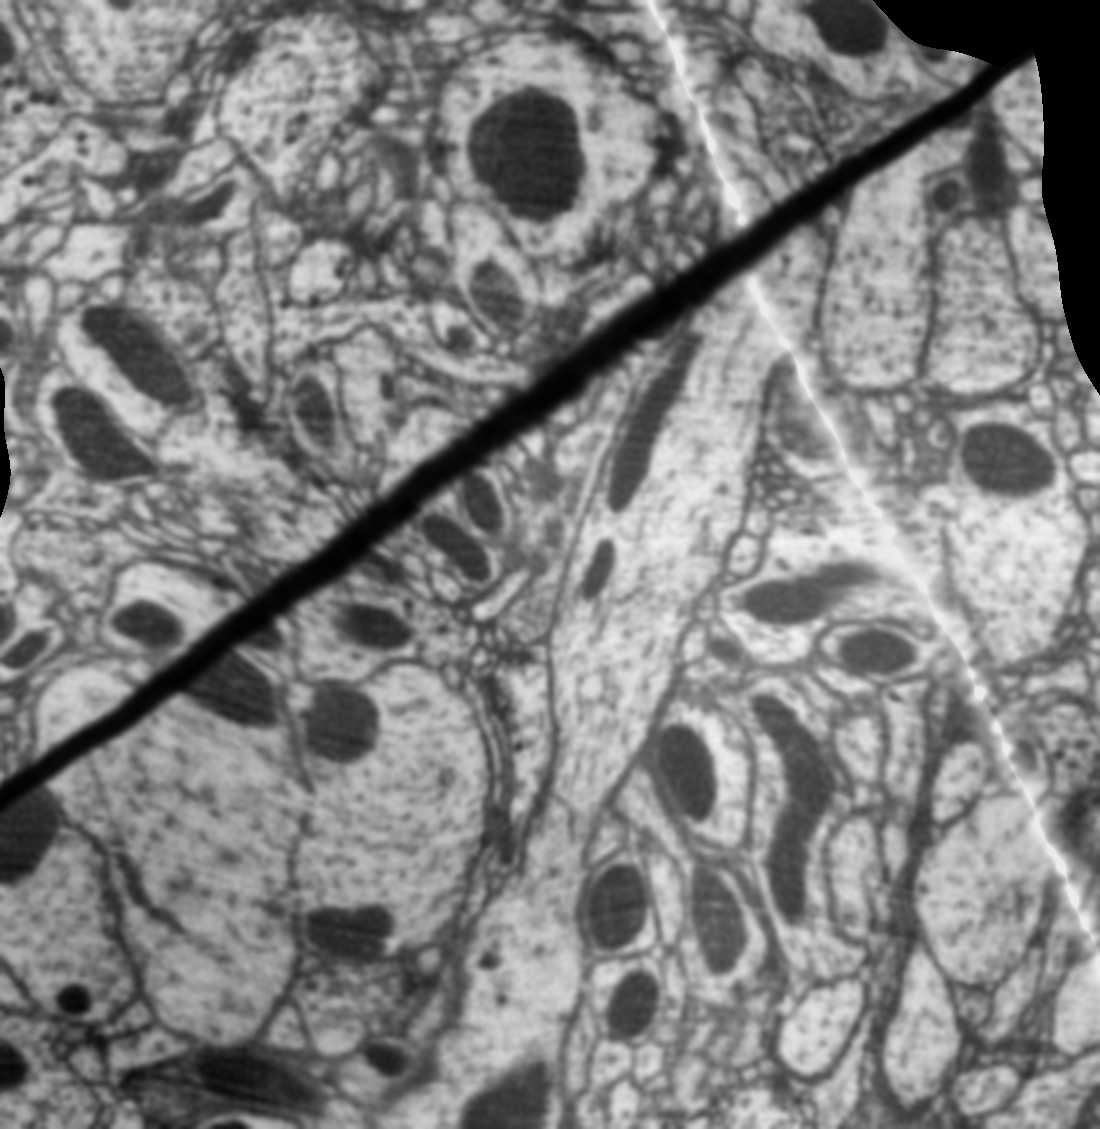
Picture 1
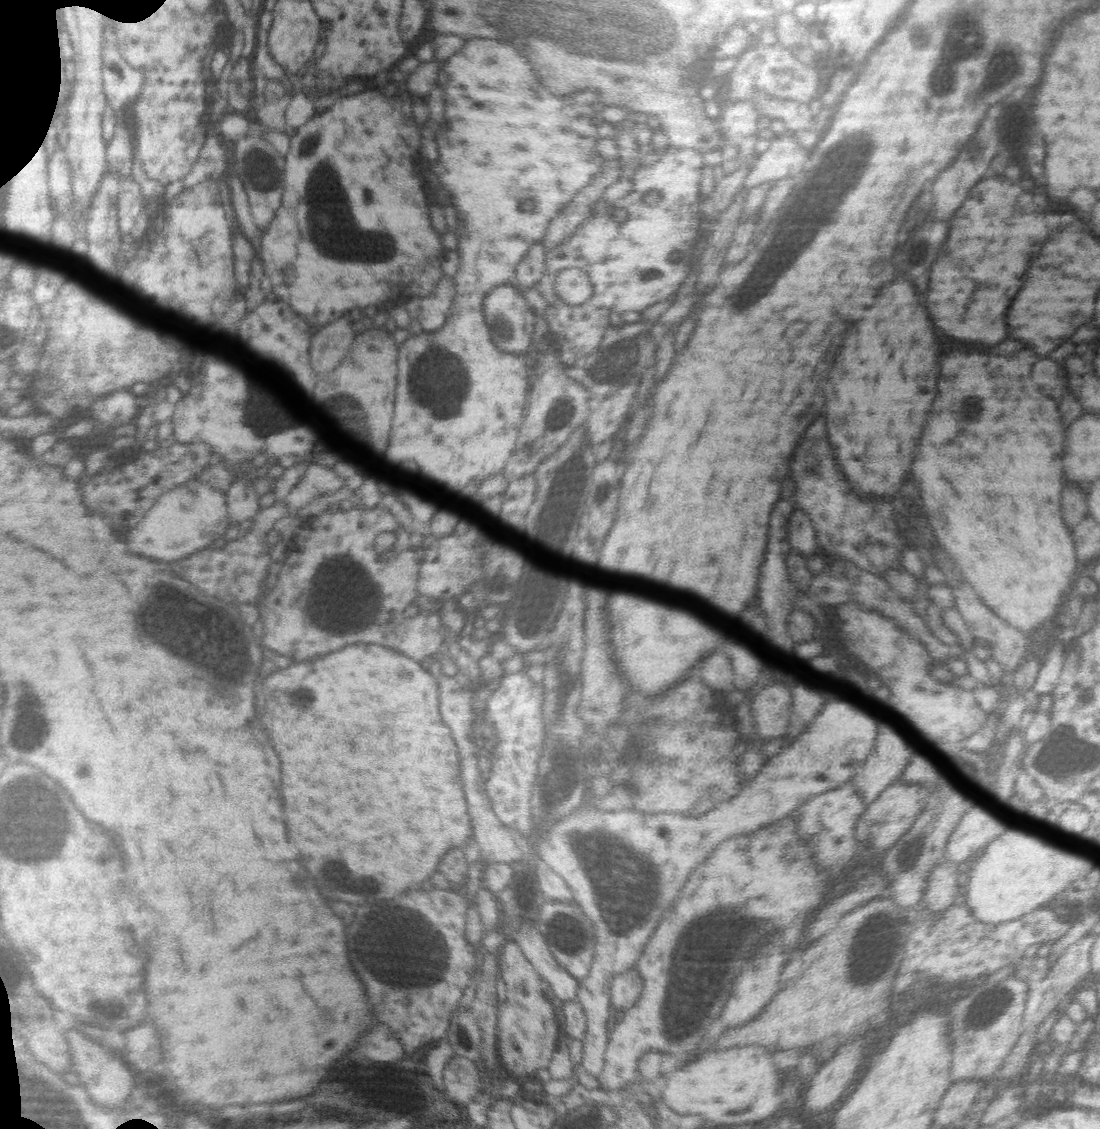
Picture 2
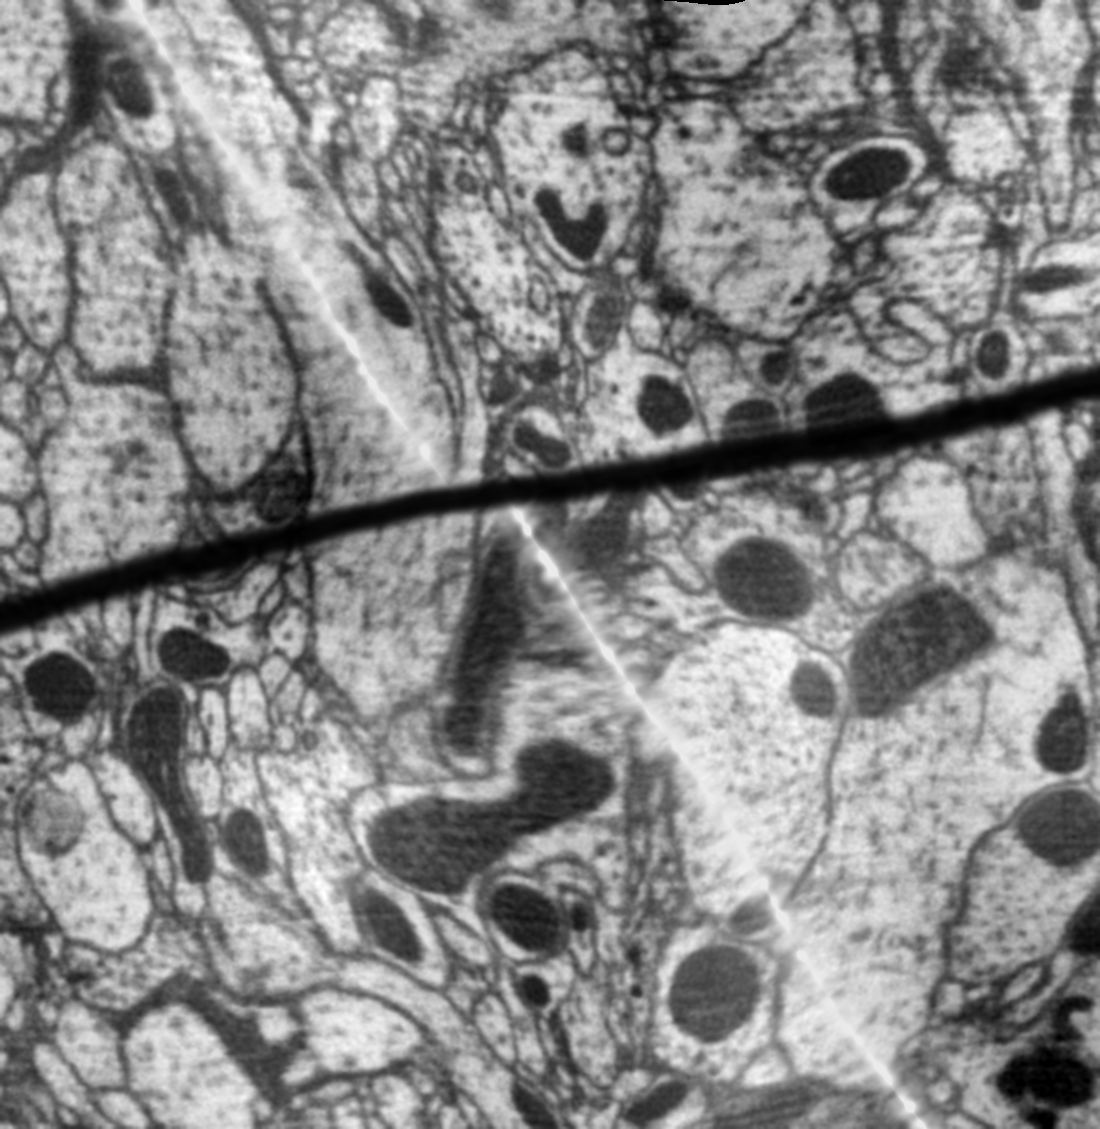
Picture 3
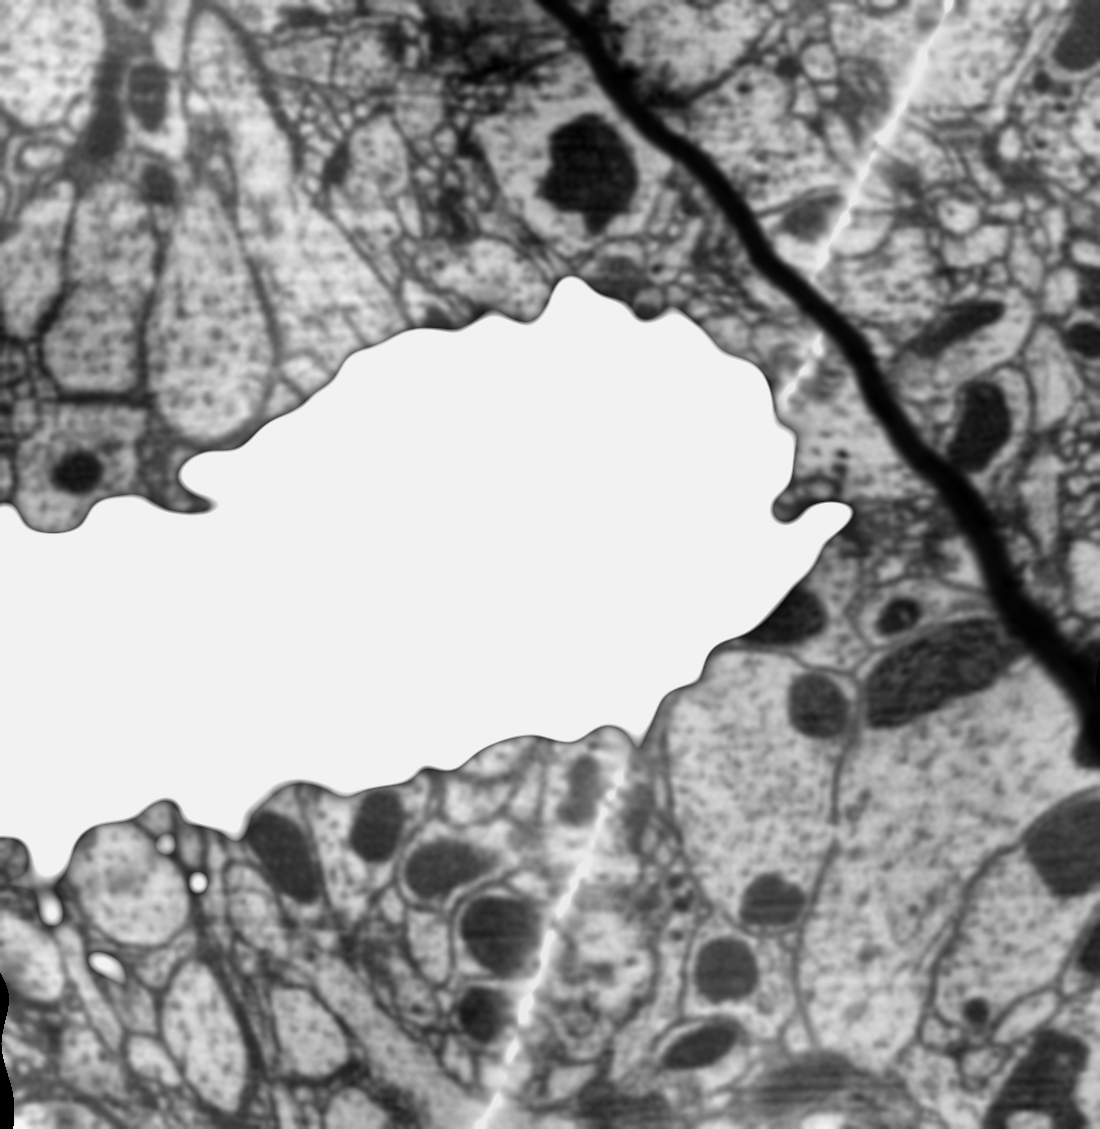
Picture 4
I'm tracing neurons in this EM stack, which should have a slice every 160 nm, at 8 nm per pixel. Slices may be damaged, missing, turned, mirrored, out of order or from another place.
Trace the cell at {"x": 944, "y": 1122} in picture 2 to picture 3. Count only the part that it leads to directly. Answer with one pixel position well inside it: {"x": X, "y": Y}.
{"x": 121, "y": 1106}

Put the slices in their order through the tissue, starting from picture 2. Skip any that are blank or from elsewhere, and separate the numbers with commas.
2, 3, 4, 1

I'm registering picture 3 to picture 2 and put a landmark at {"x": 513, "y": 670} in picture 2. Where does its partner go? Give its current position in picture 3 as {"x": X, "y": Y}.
{"x": 572, "y": 652}

